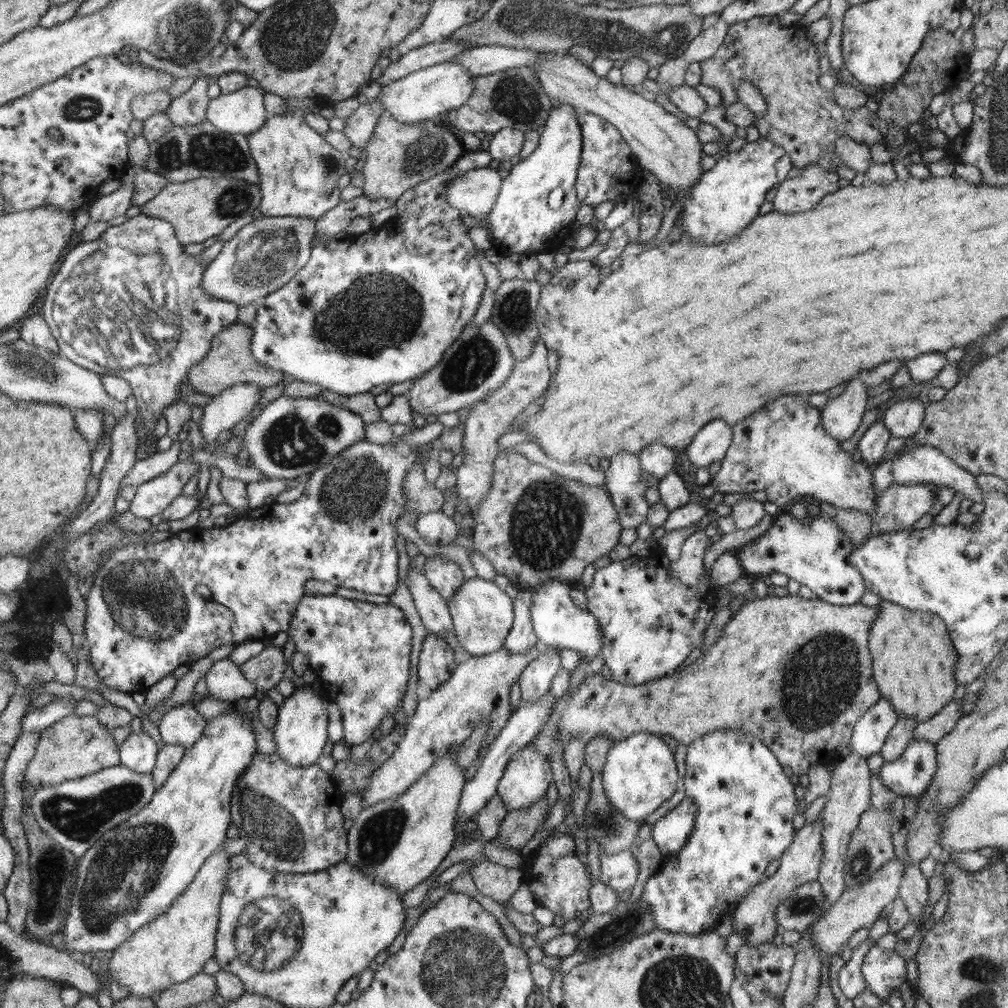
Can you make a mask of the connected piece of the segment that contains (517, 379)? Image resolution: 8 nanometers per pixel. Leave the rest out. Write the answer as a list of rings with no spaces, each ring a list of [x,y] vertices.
[[[539,339],[536,346],[534,346],[534,350],[531,350],[531,353],[528,355],[528,358],[515,362],[513,371],[506,379],[506,382],[500,386],[500,388],[490,392],[484,400],[480,400],[478,403],[474,404],[472,410],[466,418],[462,441],[464,452],[459,459],[460,465],[455,472],[455,475],[457,476],[456,489],[458,489],[458,494],[460,498],[462,498],[462,500],[464,500],[464,502],[469,506],[469,512],[472,516],[475,515],[475,508],[481,503],[482,500],[484,500],[484,498],[486,498],[486,496],[488,496],[488,490],[492,490],[494,460],[496,460],[496,456],[500,453],[499,446],[497,444],[498,439],[508,432],[514,418],[532,401],[542,395],[549,386],[552,376],[547,363],[548,353],[549,350],[546,348],[545,343]]]

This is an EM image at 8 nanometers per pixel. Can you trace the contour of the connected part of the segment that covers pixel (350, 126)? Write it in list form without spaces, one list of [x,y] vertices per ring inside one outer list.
[[[376,98],[373,102],[358,104],[351,116],[344,119],[345,127],[342,132],[353,146],[365,148],[374,128],[377,127],[377,120],[382,110],[381,100]]]

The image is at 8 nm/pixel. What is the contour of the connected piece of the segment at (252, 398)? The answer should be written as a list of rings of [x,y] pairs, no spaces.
[[[238,383],[213,396],[203,407],[201,420],[201,432],[206,444],[214,444],[224,430],[232,429],[237,423],[250,418],[260,398],[262,389],[252,383]]]

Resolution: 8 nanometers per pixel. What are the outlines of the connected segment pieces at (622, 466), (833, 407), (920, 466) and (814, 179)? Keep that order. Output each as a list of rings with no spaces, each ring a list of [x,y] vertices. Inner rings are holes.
[[[614,454],[610,460],[610,466],[605,471],[606,483],[604,488],[610,496],[610,500],[614,509],[619,516],[619,523],[622,528],[637,528],[642,522],[647,519],[648,509],[651,504],[646,501],[647,483],[642,480],[642,466],[640,460],[634,454]]]
[[[860,380],[848,382],[846,392],[829,398],[821,408],[824,431],[840,443],[850,439],[861,425],[866,401],[871,394]]]
[[[909,443],[902,449],[898,456],[892,460],[883,460],[880,464],[872,467],[874,484],[874,494],[882,495],[888,488],[893,485],[926,485],[926,486],[946,486],[956,493],[962,493],[965,498],[965,505],[982,503],[984,494],[977,486],[975,476],[968,470],[962,469],[956,465],[950,458],[947,458],[940,450],[932,446],[916,446]]]
[[[818,163],[806,165],[800,175],[784,179],[777,186],[773,210],[794,214],[815,208],[823,196],[839,189],[838,180],[836,171],[824,171]]]

